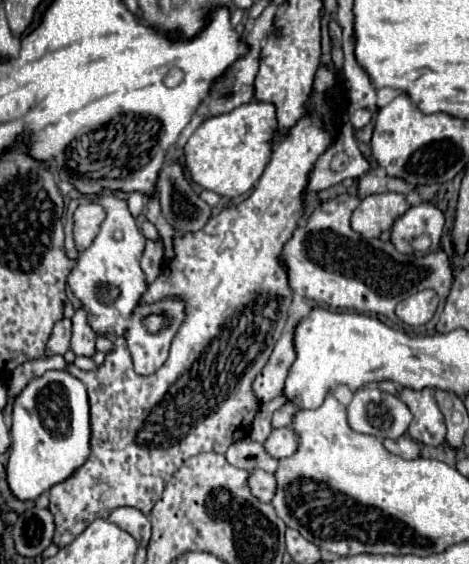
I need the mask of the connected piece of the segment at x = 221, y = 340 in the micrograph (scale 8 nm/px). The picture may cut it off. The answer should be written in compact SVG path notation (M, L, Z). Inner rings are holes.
M328 63L326 67L320 65L318 71L316 71L316 77L314 77L314 85L312 85L312 93L310 93L310 99L306 103L306 109L308 111L314 111L310 115L304 115L294 127L290 127L286 131L284 137L280 137L276 143L274 143L274 153L272 153L272 159L268 163L268 167L264 169L264 175L260 177L258 181L258 187L252 191L252 195L242 201L240 205L232 205L232 207L226 207L222 209L216 217L210 217L210 221L206 223L204 229L200 231L194 231L194 233L184 233L182 237L176 237L174 239L174 257L170 259L170 263L164 265L164 269L160 271L158 279L154 283L150 283L148 291L144 293L142 301L144 303L152 303L152 301L158 301L160 297L166 297L166 295L176 295L176 297L184 297L186 301L186 321L184 325L180 327L180 331L176 333L176 337L172 339L172 347L170 347L170 357L168 361L160 367L160 371L152 373L150 377L140 377L132 371L132 359L130 359L130 353L128 353L128 347L126 347L126 341L122 337L118 337L114 341L114 349L106 355L106 361L96 369L96 371L82 371L78 369L74 363L70 363L66 369L78 377L84 385L86 385L88 399L90 399L90 429L92 429L92 437L90 437L90 455L86 459L86 463L82 467L78 467L68 479L56 483L52 489L50 489L50 513L54 515L54 521L56 521L56 533L54 533L54 543L58 547L66 547L70 545L92 521L96 519L106 519L108 513L116 507L122 507L122 505L130 505L130 507L136 507L140 509L144 515L148 515L154 507L154 503L160 499L162 491L164 491L164 485L166 485L166 479L168 475L172 477L172 473L192 455L196 453L202 453L202 451L214 451L214 453L226 453L228 447L236 441L236 439L242 439L250 427L252 427L252 421L260 409L260 401L252 389L252 383L258 375L258 371L262 371L262 367L268 363L270 355L272 355L272 349L276 345L276 341L280 339L284 327L286 327L286 319L288 319L288 309L292 305L292 289L288 285L288 271L280 259L282 255L282 249L286 245L286 241L294 235L296 227L298 227L298 221L300 217L304 217L304 199L306 199L306 189L308 189L308 181L310 181L310 173L314 169L314 163L318 161L318 157L334 143L334 125L330 121L326 121L322 117L322 113L316 109L318 107L318 101L326 101L326 99L340 99L342 97L342 81L340 77L336 75L336 67L334 63ZM228 233L234 237L234 245L232 247L224 247L224 241L228 237Z

